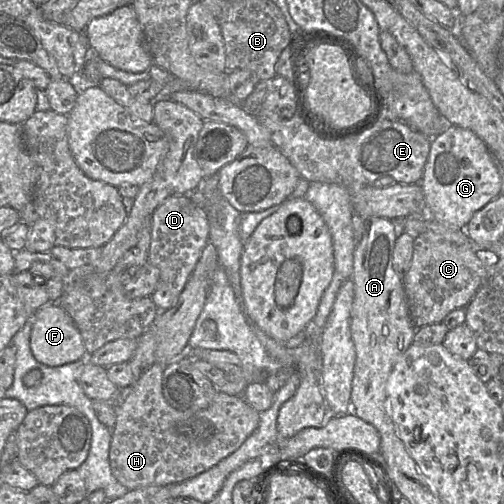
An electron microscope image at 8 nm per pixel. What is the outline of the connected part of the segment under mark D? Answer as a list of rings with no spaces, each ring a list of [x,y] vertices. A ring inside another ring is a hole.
[[[188,194],[169,196],[154,210],[148,262],[159,269],[160,278],[150,298],[160,311],[177,302],[208,243],[208,237],[207,212],[204,207],[196,205]]]

